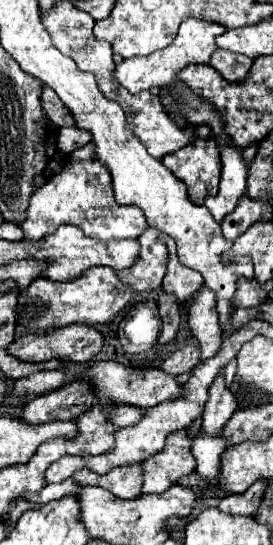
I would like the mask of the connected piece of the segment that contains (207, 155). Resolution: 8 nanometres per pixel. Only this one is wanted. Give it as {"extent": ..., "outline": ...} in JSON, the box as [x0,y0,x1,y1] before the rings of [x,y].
{"extent":[162,128,220,204],"outline":[[[196,128],[198,132],[194,144],[166,154],[162,162],[166,162],[166,168],[170,168],[174,176],[184,180],[190,200],[194,204],[204,204],[206,196],[214,196],[218,192],[220,160],[214,136],[210,136],[210,128]]]}

